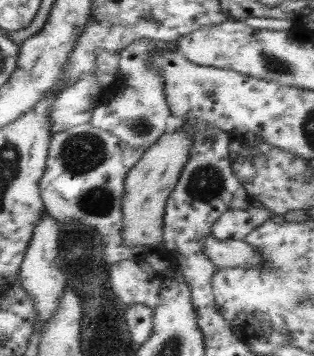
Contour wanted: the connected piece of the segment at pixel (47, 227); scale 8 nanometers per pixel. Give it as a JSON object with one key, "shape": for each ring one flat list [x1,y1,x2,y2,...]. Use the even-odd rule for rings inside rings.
{"shape":[[44,212,42,218,34,227,32,238,26,249,26,254,24,255,18,274,22,288,27,292,29,298,31,298,34,310,37,310,37,322,33,326,36,332,34,336,38,336,38,334,45,331,50,317,58,308,66,286,66,275,54,263,54,258,58,254,58,240,60,240,60,224,50,217,48,213]]}

